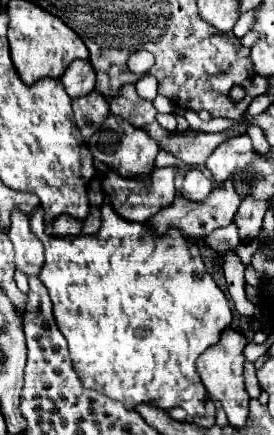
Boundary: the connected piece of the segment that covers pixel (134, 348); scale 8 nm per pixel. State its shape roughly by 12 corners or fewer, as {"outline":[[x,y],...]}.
{"outline":[[122,220],[44,244],[84,388],[202,414],[232,312],[200,250]]}

